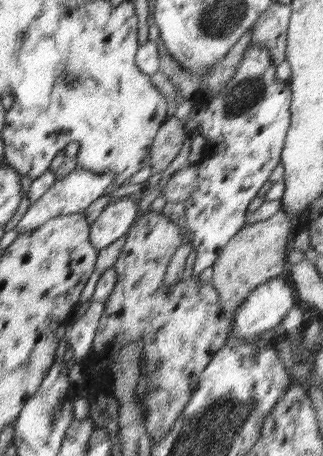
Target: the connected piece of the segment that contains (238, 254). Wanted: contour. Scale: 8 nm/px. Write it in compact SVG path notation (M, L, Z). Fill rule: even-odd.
M279 210L267 220L245 225L220 251L213 264L213 288L218 292L219 302L228 314L234 314L246 298L267 280L280 277L286 271L287 245L291 234L291 218L284 210Z

